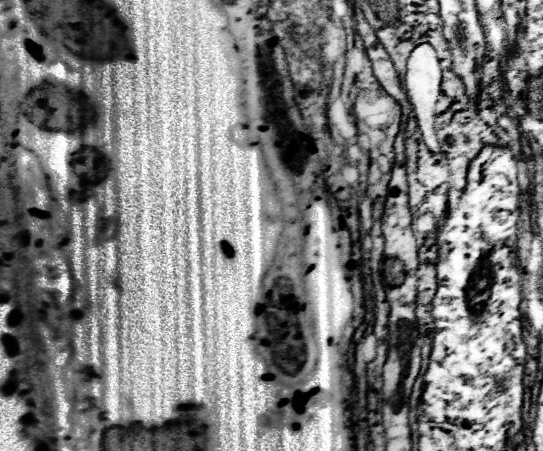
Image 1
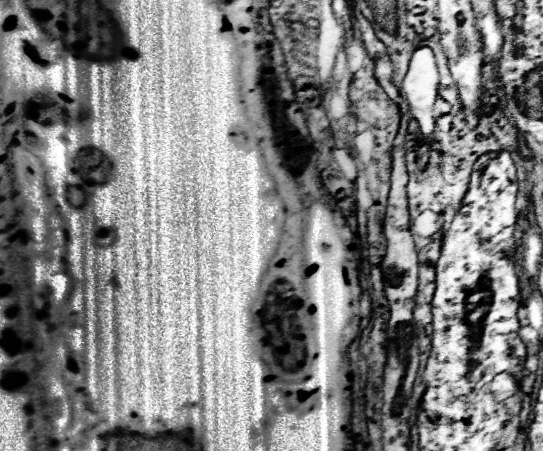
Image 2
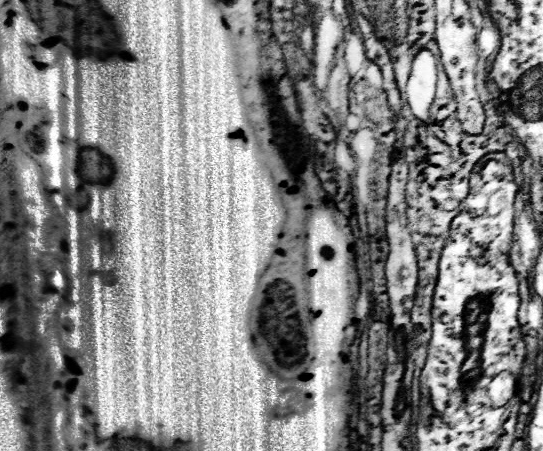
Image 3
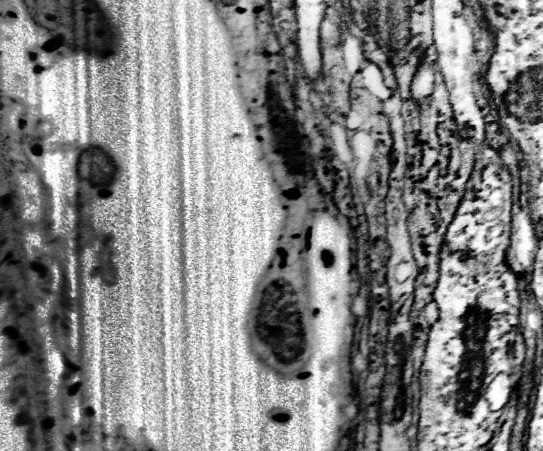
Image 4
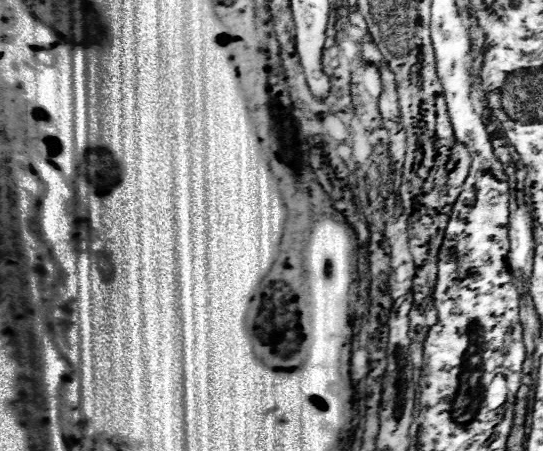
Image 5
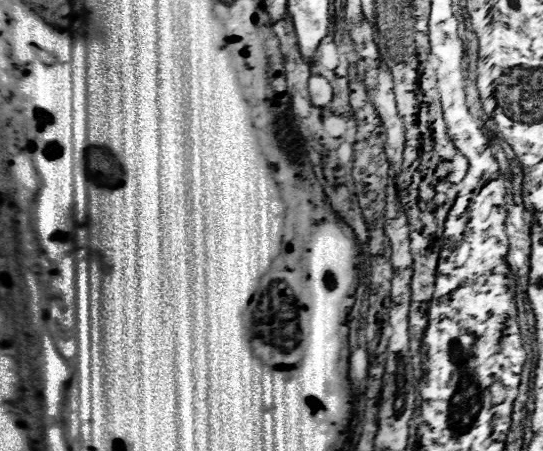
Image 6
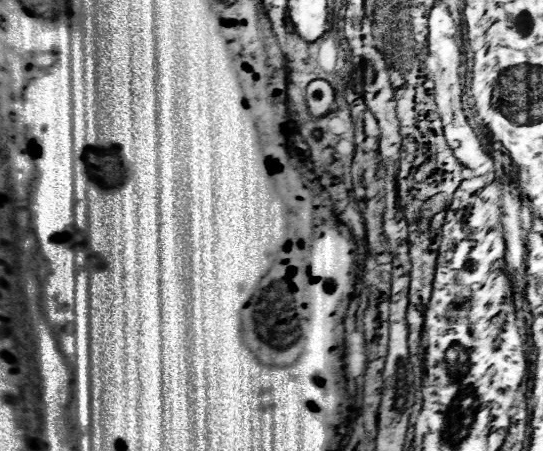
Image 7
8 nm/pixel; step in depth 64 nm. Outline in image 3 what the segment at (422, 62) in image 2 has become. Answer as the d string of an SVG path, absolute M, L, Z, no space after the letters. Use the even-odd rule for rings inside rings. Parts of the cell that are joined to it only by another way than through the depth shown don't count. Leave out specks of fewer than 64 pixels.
M420 50L414 56L404 96L412 108L412 114L424 124L430 120L430 106L434 102L434 94L436 94L436 60L430 50Z

